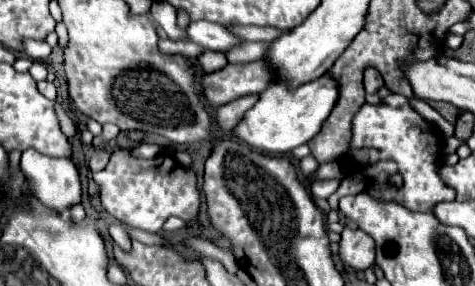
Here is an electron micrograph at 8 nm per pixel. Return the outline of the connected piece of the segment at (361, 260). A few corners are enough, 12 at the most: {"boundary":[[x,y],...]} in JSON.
{"boundary":[[343,230],[339,258],[355,270],[375,262],[363,230]]}

